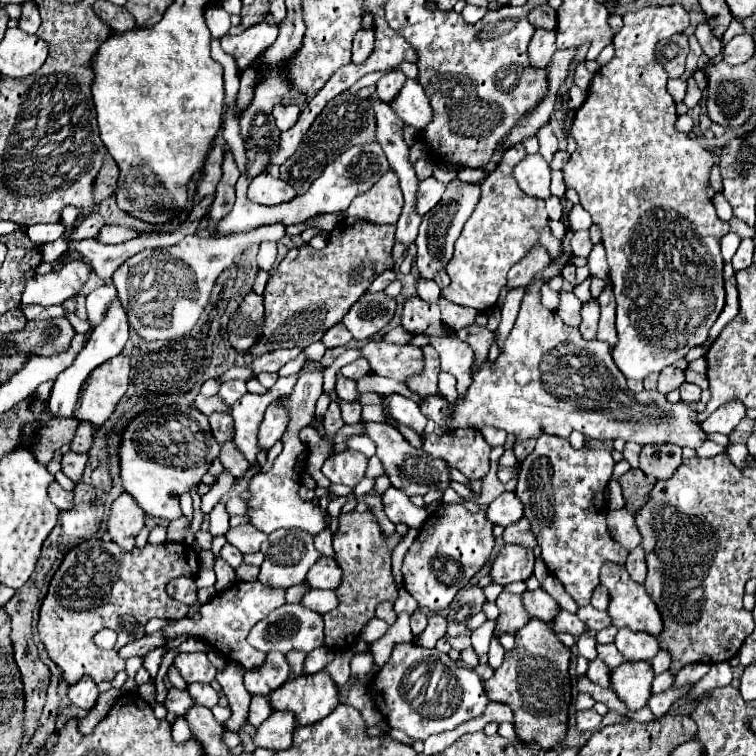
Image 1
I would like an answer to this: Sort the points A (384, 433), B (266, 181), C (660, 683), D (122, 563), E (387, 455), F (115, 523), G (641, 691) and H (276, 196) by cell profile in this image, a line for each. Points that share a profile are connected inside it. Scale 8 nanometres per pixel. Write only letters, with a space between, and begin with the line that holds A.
A E
B H
C
D
F
G

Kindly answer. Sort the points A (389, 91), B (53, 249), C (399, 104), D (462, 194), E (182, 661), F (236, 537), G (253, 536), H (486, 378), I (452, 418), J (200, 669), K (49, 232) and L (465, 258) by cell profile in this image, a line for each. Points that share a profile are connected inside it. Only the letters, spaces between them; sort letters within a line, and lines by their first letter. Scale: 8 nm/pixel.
A
B
C
D
E J
F G
H I
K
L

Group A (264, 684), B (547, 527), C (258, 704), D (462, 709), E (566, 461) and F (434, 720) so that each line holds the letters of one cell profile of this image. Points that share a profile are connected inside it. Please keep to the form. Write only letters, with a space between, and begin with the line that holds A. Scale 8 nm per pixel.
A
B E
C
D F

